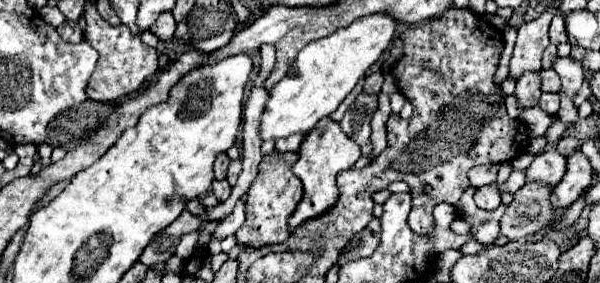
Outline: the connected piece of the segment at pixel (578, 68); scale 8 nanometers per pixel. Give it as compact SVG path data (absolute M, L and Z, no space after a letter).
M558 58L552 68L558 72L560 80L562 80L562 90L566 98L574 98L584 82L584 66L582 62L574 60L574 58Z

